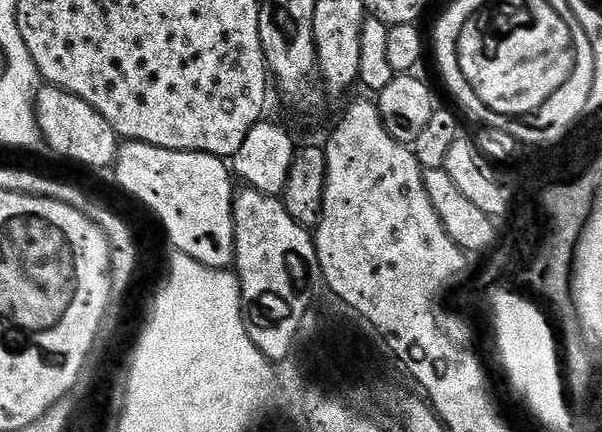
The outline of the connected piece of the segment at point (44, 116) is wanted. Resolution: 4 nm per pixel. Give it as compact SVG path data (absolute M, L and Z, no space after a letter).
M54 87L40 88L35 95L35 118L39 124L42 140L59 157L68 157L79 165L88 165L91 169L103 169L114 166L115 156L119 154L120 138L89 103L77 95L66 93Z

